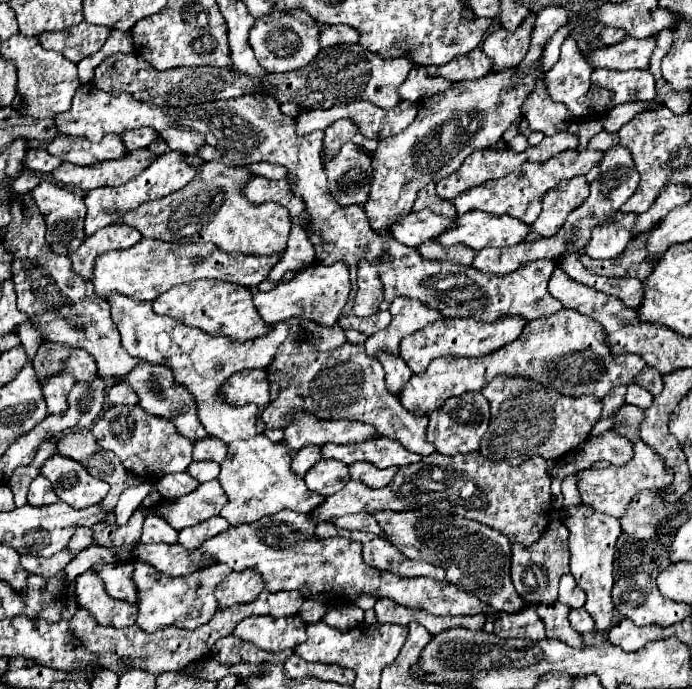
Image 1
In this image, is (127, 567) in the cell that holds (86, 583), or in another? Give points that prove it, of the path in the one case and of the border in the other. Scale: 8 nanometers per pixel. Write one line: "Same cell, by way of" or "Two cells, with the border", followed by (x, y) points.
Two cells, with the border (92, 568), (96, 573), (100, 574), (100, 577), (103, 577), (104, 589), (107, 589), (107, 594), (110, 594), (118, 601), (129, 601), (137, 604)

